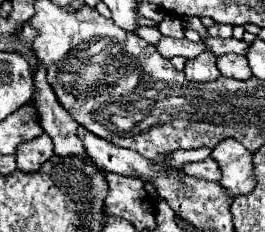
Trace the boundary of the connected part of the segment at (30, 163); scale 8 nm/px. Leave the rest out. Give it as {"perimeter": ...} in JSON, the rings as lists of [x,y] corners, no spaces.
{"perimeter":[[[43,134],[17,148],[17,168],[23,172],[37,172],[39,164],[53,156],[53,140]]]}

